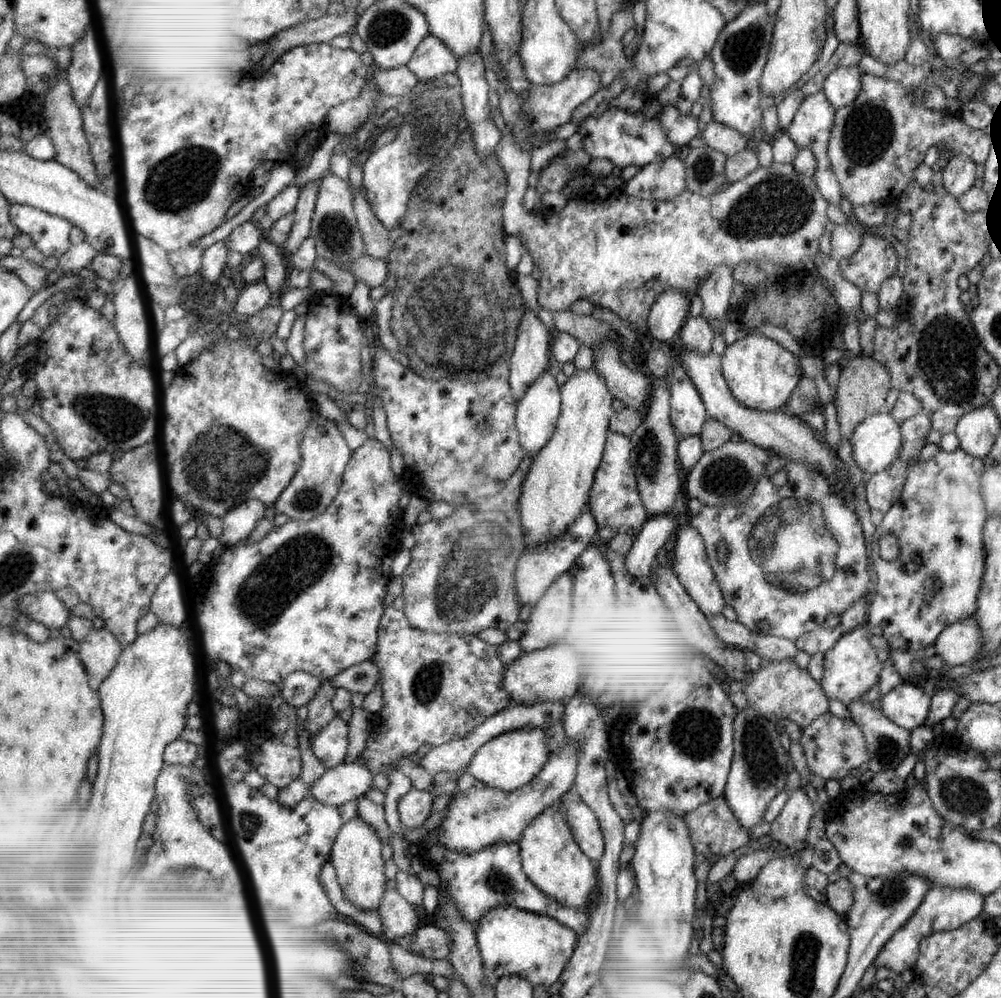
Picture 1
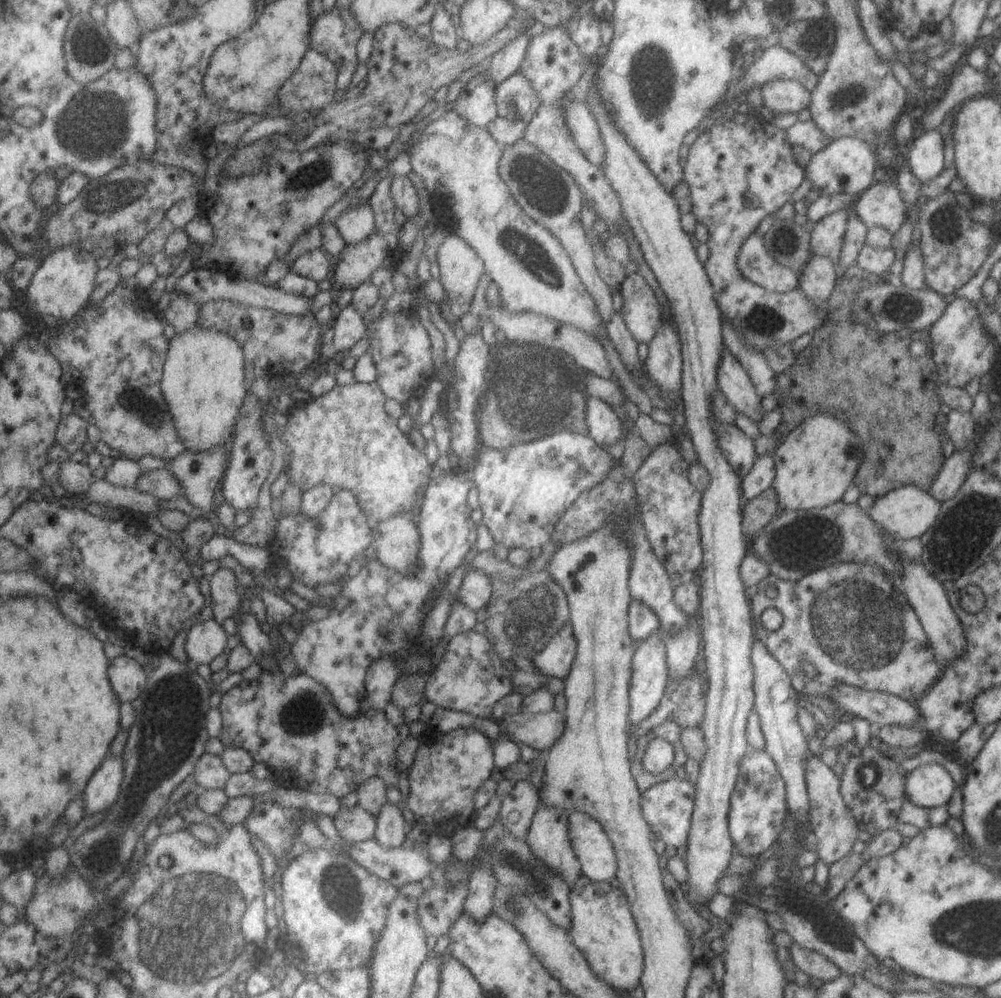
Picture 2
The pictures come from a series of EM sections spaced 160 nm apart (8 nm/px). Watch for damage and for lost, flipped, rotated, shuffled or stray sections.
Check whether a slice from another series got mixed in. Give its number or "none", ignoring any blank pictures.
none

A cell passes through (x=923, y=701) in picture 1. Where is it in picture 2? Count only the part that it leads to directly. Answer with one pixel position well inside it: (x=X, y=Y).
(x=930, y=786)

